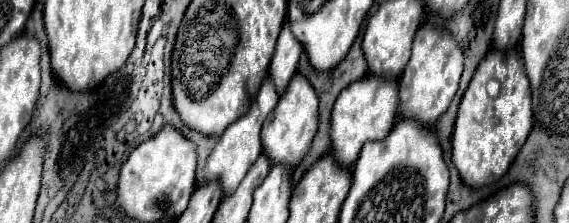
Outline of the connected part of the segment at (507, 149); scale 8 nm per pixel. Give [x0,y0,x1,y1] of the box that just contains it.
[453,52,531,188]

